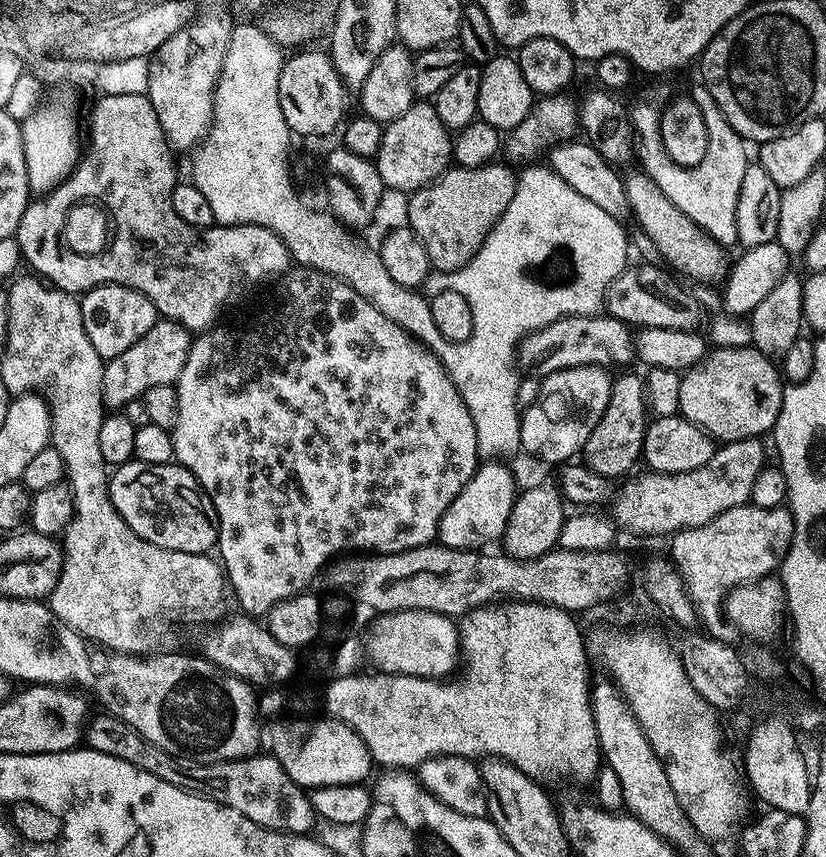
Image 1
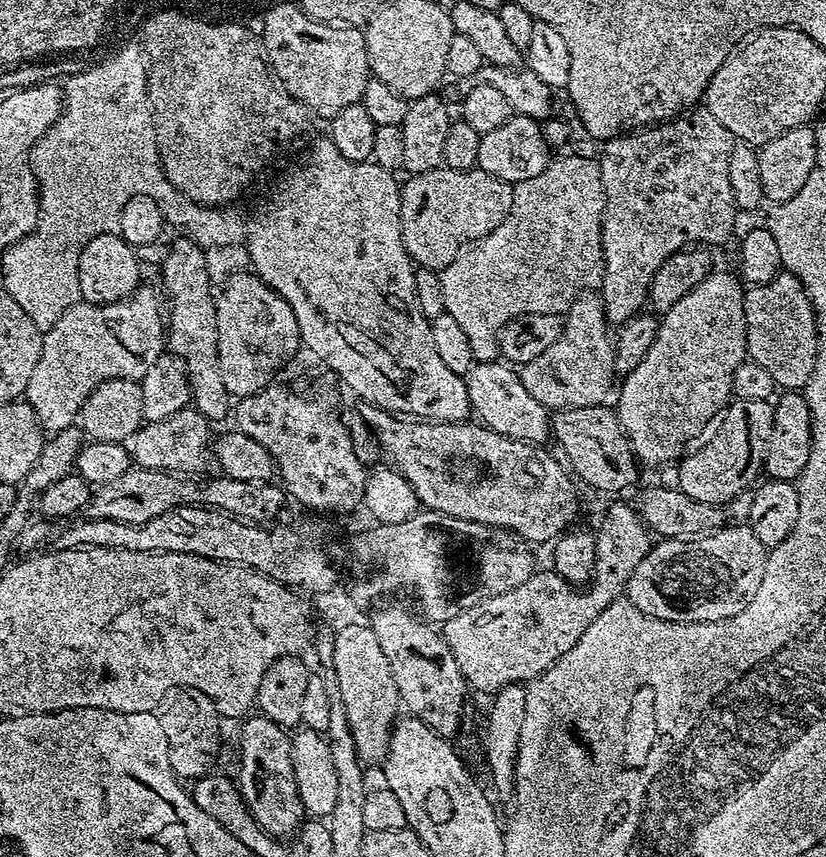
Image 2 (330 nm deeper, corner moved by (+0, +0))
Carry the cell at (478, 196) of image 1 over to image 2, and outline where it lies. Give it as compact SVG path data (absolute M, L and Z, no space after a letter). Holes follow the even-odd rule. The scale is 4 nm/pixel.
M438 167L429 172L417 172L407 177L400 189L400 229L406 254L413 265L433 270L443 270L459 258L460 253L493 232L510 214L514 202L512 185L494 174L486 174L480 167L470 170L454 170Z

